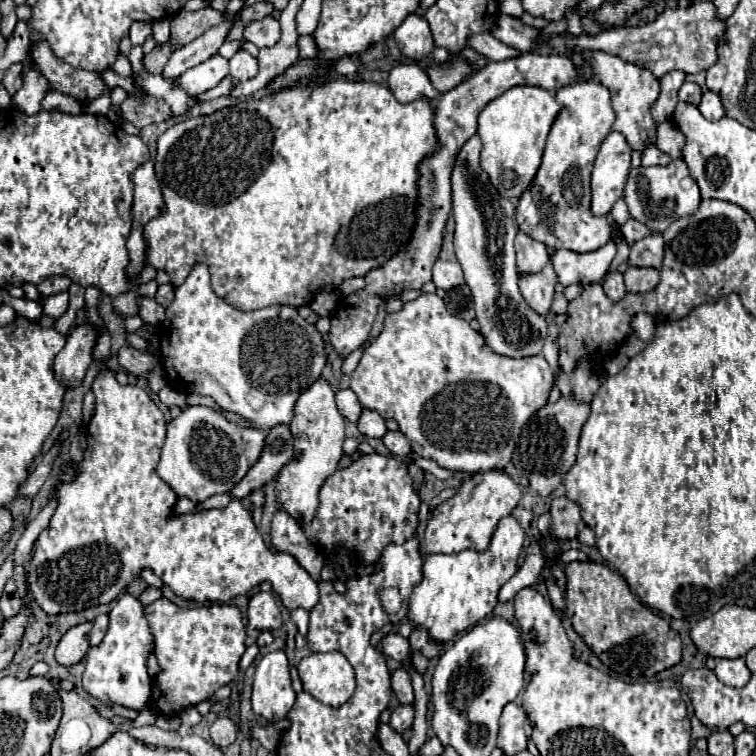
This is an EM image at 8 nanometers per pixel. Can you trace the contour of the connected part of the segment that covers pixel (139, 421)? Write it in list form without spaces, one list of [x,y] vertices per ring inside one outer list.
[[[101,368],[93,380],[91,390],[95,394],[95,412],[87,426],[89,446],[83,454],[83,460],[75,466],[75,478],[71,482],[59,482],[55,486],[55,514],[49,526],[35,540],[29,566],[25,570],[27,588],[45,614],[55,616],[79,612],[99,604],[109,604],[123,590],[127,590],[145,568],[161,576],[165,586],[169,586],[177,596],[185,600],[229,602],[235,596],[247,594],[263,580],[267,580],[273,584],[273,592],[289,610],[311,610],[317,606],[317,582],[299,566],[299,562],[291,554],[273,554],[263,544],[263,538],[253,522],[251,512],[237,498],[233,498],[223,510],[213,508],[187,516],[173,514],[173,508],[179,498],[173,488],[157,476],[155,470],[161,446],[165,442],[165,418],[143,388],[135,384],[123,386],[117,382],[111,370]]]

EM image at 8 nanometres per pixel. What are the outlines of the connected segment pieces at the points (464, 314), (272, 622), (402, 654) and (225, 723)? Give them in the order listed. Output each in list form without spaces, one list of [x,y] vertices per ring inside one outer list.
[[[467,284],[463,286],[455,286],[451,290],[447,290],[445,294],[445,306],[451,314],[471,322],[475,318],[475,310],[473,310],[473,296]]]
[[[257,592],[249,600],[247,622],[249,622],[249,626],[253,626],[257,630],[281,628],[281,624],[283,624],[281,610],[279,610],[279,606],[277,606],[271,592]]]
[[[387,634],[383,640],[383,654],[395,660],[409,660],[409,642],[401,634]]]
[[[217,716],[211,724],[211,740],[219,748],[227,748],[237,740],[237,726],[229,716]]]

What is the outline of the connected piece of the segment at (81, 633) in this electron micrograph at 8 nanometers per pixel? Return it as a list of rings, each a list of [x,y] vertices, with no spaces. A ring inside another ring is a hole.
[[[91,622],[73,626],[71,630],[67,630],[57,644],[55,660],[65,668],[79,664],[89,650],[89,632],[91,632]]]

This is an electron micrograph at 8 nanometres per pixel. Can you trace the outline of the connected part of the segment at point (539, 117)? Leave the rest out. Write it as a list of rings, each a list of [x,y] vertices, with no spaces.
[[[513,86],[499,98],[491,100],[479,114],[477,134],[483,142],[481,168],[489,174],[491,184],[505,198],[519,198],[537,174],[547,134],[561,112],[555,94],[537,86]]]

